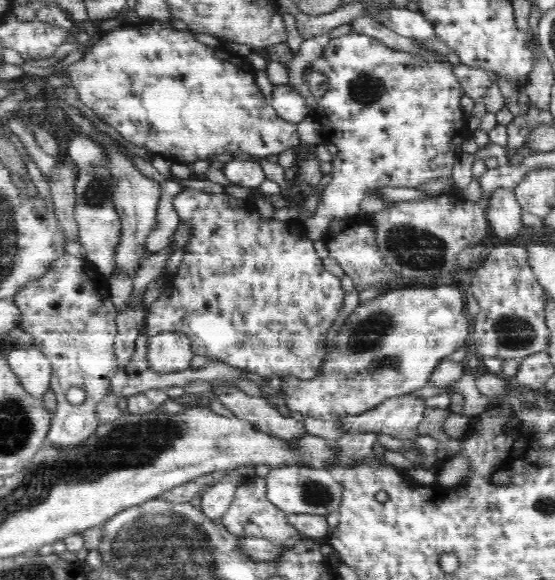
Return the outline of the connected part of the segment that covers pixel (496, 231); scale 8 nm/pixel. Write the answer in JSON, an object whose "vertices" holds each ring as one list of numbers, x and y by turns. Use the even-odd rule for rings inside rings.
{"vertices":[[495,190,488,197,488,205,484,210,493,235,508,242,515,241,516,233,523,227,521,211,520,204,512,190]]}

